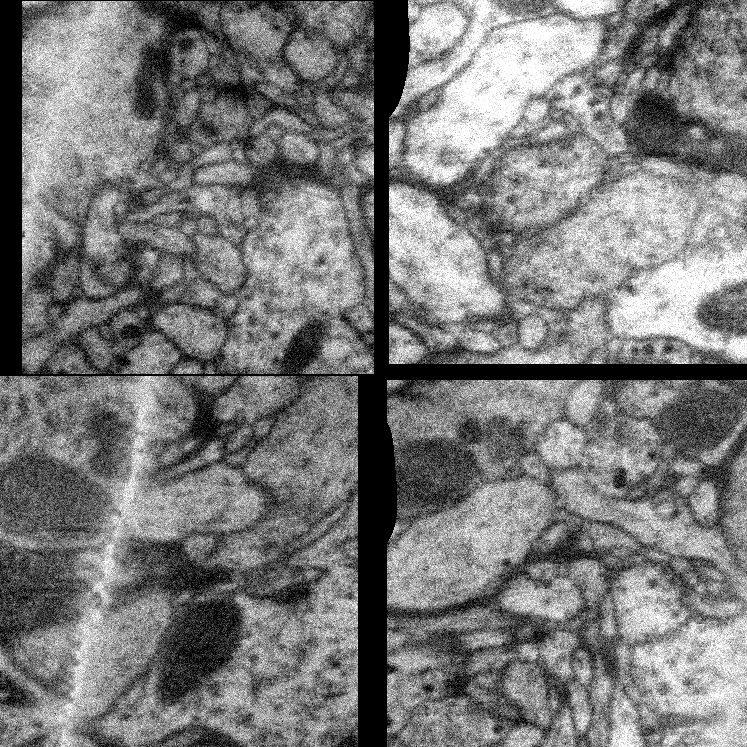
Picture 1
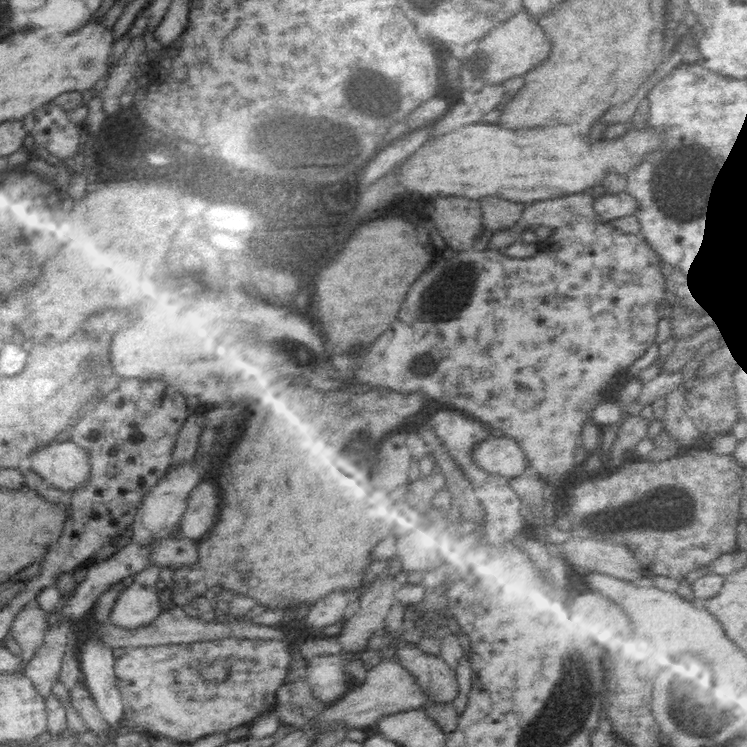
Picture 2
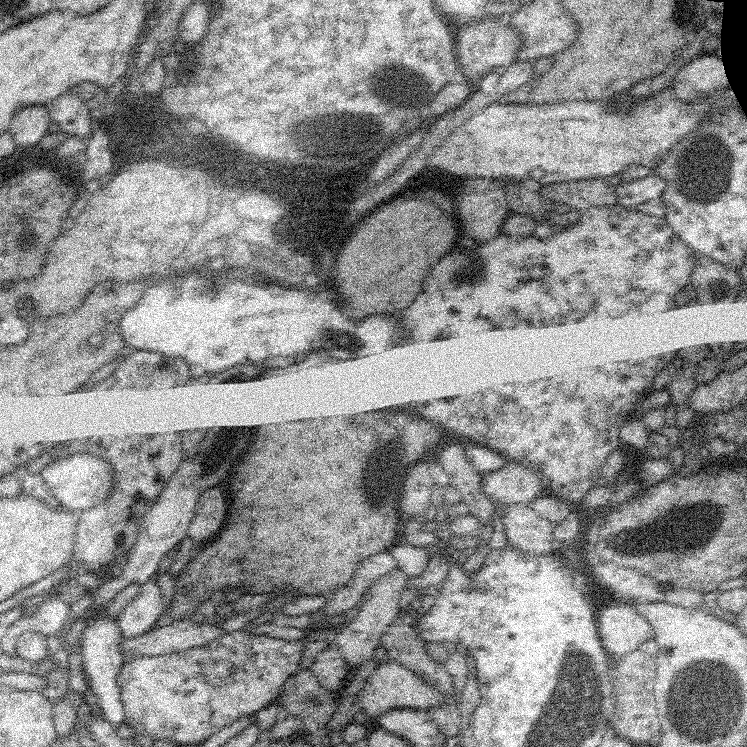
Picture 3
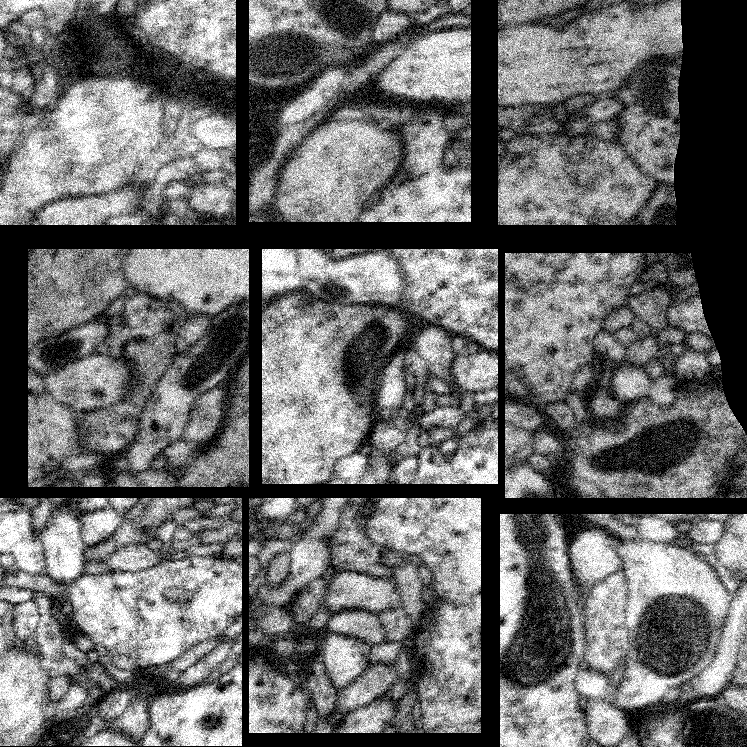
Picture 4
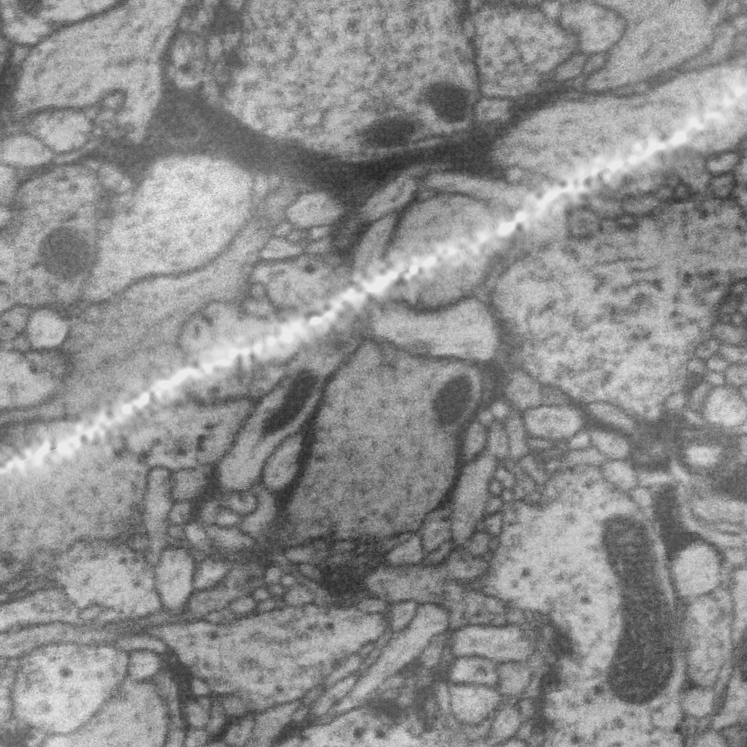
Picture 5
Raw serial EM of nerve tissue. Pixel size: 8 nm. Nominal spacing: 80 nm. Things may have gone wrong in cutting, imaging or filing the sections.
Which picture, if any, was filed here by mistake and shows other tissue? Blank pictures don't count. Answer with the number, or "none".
none

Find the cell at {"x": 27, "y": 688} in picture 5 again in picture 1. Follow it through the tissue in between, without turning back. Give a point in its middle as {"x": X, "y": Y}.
{"x": 528, "y": 690}

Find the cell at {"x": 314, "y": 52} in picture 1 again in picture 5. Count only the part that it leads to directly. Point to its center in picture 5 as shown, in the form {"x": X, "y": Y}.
{"x": 550, "y": 423}

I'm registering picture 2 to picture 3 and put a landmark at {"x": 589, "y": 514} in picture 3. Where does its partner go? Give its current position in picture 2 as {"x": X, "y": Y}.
{"x": 567, "y": 493}

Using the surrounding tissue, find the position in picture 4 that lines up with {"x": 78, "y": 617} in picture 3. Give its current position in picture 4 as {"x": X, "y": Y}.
{"x": 36, "y": 526}

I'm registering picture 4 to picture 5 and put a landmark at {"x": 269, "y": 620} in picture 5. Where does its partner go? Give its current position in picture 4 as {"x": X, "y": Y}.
{"x": 158, "y": 575}

